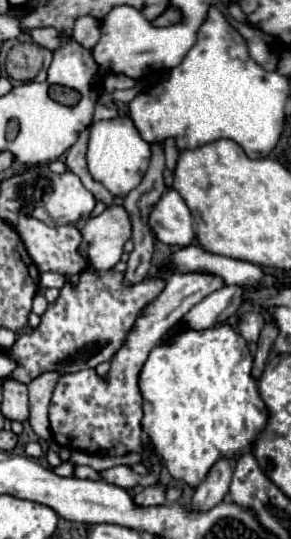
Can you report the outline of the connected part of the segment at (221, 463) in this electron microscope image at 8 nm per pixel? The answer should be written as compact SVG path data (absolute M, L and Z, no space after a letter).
M221 457L207 473L205 481L195 489L193 495L193 509L205 511L211 509L213 505L221 503L229 491L229 483L231 483L231 475L233 475L233 463L231 459Z

